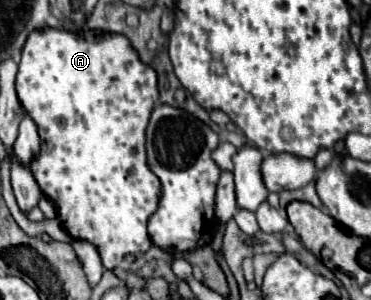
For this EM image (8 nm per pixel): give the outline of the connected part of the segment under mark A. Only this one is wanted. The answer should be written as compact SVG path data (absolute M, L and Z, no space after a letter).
M43 28L33 30L25 40L17 72L17 96L35 120L41 138L41 152L29 168L41 192L55 204L63 230L75 240L95 244L107 270L121 266L127 254L145 254L151 248L147 220L159 204L159 178L151 174L145 160L145 128L159 100L155 70L139 60L123 34L87 30L79 36Z

